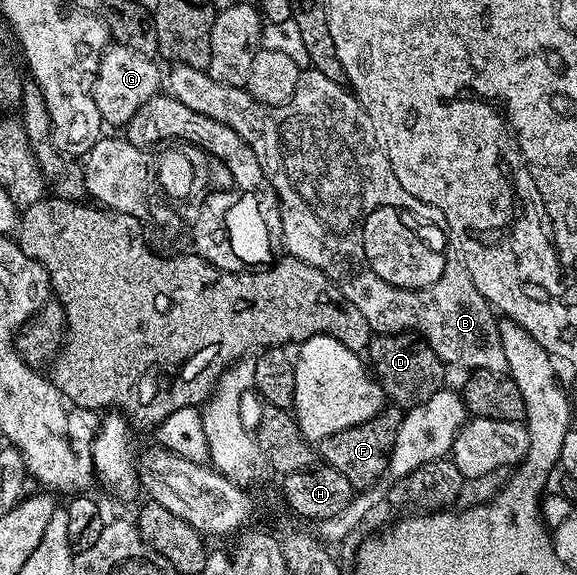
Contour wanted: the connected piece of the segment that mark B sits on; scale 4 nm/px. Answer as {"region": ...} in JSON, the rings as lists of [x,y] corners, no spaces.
{"region":[[[177,64],[170,70],[171,77],[165,80],[166,87],[167,84],[171,87],[168,88],[170,95],[175,96],[177,102],[185,102],[189,110],[197,110],[197,114],[205,114],[205,118],[213,118],[213,122],[221,122],[237,130],[239,137],[257,158],[279,199],[277,222],[283,231],[286,255],[295,256],[301,262],[309,262],[309,266],[317,266],[317,270],[324,272],[337,286],[337,290],[341,290],[341,294],[345,294],[345,298],[349,298],[349,302],[361,310],[361,320],[369,322],[372,333],[412,331],[429,342],[431,349],[443,359],[444,365],[457,363],[481,372],[507,372],[505,350],[501,350],[499,320],[487,299],[477,290],[477,286],[473,286],[462,259],[448,259],[441,278],[437,278],[433,286],[424,288],[398,288],[382,280],[369,266],[361,229],[363,219],[374,208],[398,208],[404,213],[420,212],[423,216],[431,216],[437,226],[443,224],[443,215],[435,205],[413,198],[409,190],[399,185],[391,173],[391,164],[383,153],[373,122],[360,106],[354,92],[343,84],[325,78],[325,74],[316,68],[307,66],[300,71],[297,90],[288,104],[271,108],[252,98],[246,87],[238,88],[217,82],[204,69]]]}

